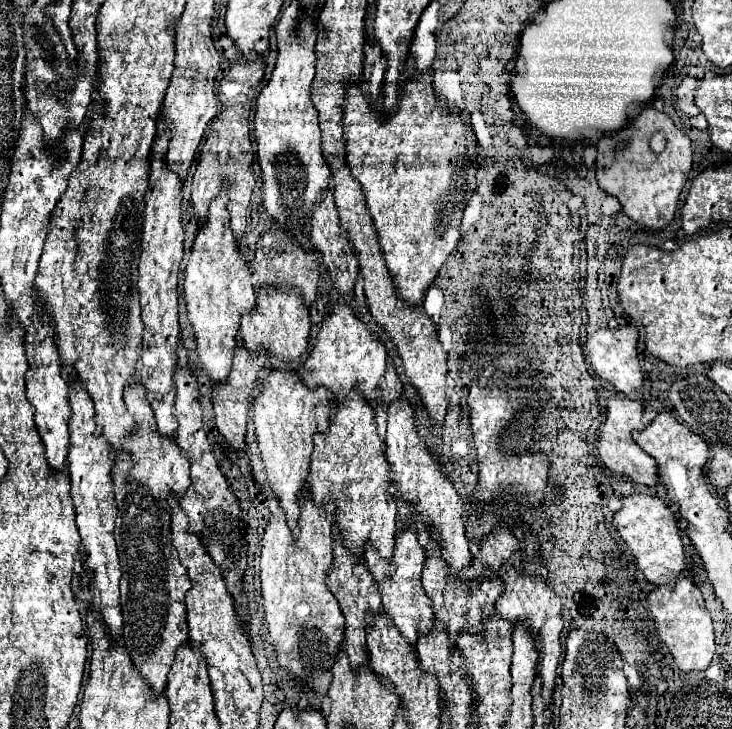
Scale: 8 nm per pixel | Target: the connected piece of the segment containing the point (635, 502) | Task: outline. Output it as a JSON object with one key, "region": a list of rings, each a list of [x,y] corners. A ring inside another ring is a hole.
{"region":[[[631,494],[623,498],[623,508],[615,514],[613,524],[623,542],[633,552],[645,578],[653,584],[673,586],[675,578],[681,574],[685,566],[685,556],[683,556],[683,542],[681,542],[681,530],[677,526],[677,516],[671,512],[671,508],[657,496]]]}

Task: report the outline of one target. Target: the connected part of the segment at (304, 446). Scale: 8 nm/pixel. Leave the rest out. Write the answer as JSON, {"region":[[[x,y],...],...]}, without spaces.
{"region":[[[285,370],[269,372],[263,378],[259,390],[255,392],[255,400],[253,400],[253,424],[255,424],[255,434],[259,440],[261,458],[265,464],[265,474],[273,488],[275,498],[285,510],[287,524],[293,530],[293,534],[299,534],[299,528],[297,528],[299,490],[303,488],[309,476],[313,434],[319,428],[317,408],[323,402],[327,402],[325,388],[309,390],[295,372],[285,372]]]}

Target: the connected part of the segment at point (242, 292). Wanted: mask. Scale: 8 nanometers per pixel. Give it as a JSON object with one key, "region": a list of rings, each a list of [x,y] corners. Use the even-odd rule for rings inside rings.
{"region":[[[223,180],[223,194],[211,200],[207,222],[199,226],[197,238],[191,248],[191,256],[185,266],[185,302],[187,316],[193,324],[197,338],[197,354],[203,370],[211,378],[211,382],[221,382],[231,372],[233,350],[237,344],[239,320],[241,314],[255,308],[255,286],[251,282],[251,272],[247,262],[239,250],[239,242],[229,228],[229,212],[227,212],[227,180]]]}

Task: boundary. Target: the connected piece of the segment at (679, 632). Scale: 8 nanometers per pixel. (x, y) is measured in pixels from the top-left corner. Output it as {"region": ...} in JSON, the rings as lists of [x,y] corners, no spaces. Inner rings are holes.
{"region":[[[679,578],[673,590],[669,586],[655,588],[649,594],[647,602],[649,602],[649,610],[655,618],[657,632],[661,636],[661,640],[667,644],[667,648],[671,650],[675,664],[683,672],[705,670],[715,656],[715,636],[713,636],[713,622],[705,608],[701,590],[691,580]]]}

